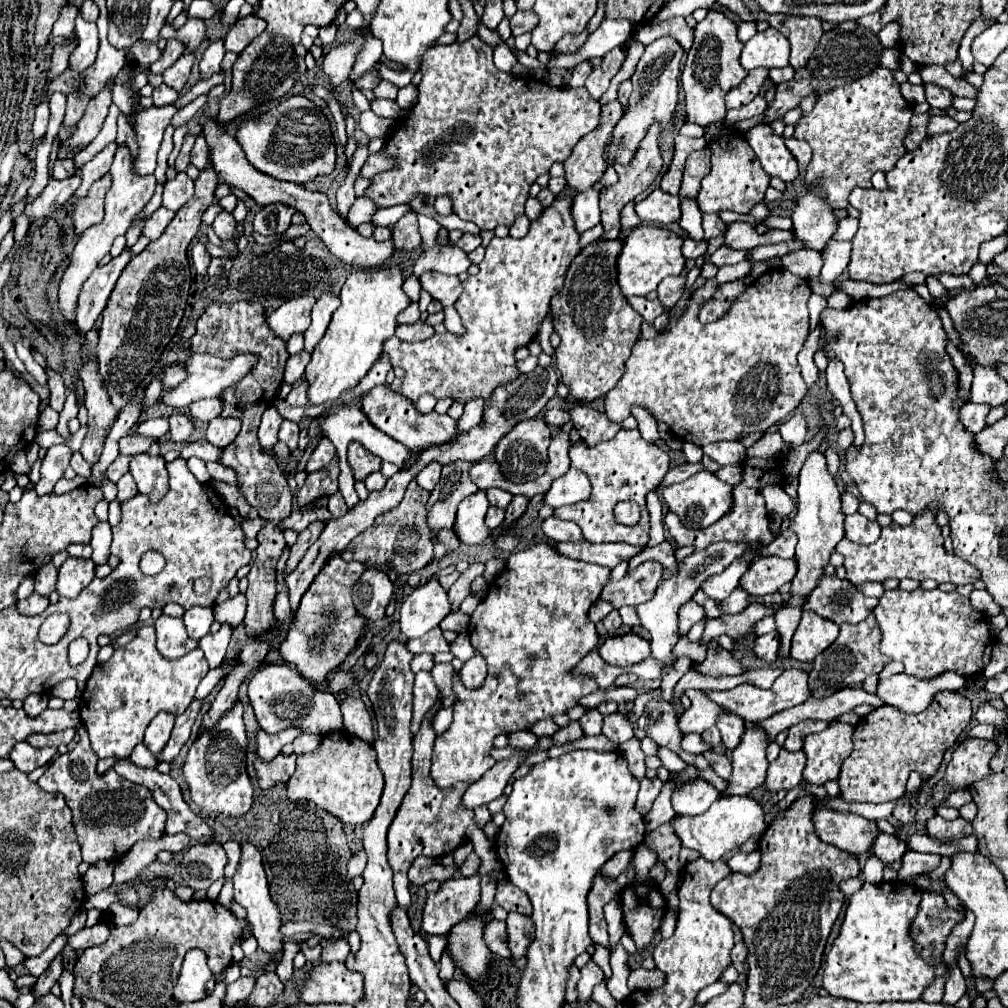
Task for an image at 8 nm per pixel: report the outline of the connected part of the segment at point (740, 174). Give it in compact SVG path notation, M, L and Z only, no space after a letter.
M737 130L731 132L729 136L721 136L717 142L709 144L709 148L713 152L711 172L701 180L701 190L697 194L699 210L701 212L733 210L739 214L749 214L749 210L765 198L765 190L769 186L769 176L757 162L753 148Z

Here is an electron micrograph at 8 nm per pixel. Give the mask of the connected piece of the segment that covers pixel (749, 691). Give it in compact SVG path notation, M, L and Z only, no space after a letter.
M791 668L791 670L785 670L785 672L773 682L773 686L771 686L769 690L761 690L761 688L757 688L757 686L753 686L753 684L741 684L741 686L737 686L737 688L733 688L733 690L725 690L725 692L707 690L705 696L707 696L709 700L721 704L723 708L735 712L735 714L741 716L743 720L755 722L755 720L765 720L767 716L773 716L773 714L777 714L777 712L781 712L781 710L785 710L785 708L793 708L793 706L797 706L797 704L803 704L803 702L811 696L811 688L809 688L807 678L809 678L807 672Z

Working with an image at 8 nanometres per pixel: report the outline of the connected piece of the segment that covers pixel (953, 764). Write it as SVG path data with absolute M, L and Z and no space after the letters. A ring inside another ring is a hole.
M963 740L953 750L953 758L945 770L945 782L955 788L969 788L989 772L989 760L995 754L993 740Z

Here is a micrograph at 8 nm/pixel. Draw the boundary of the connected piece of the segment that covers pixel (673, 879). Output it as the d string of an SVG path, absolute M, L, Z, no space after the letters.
M661 824L659 828L647 832L643 844L657 854L657 860L665 864L665 880L661 882L663 894L675 892L679 886L679 876L683 866L679 864L679 838L675 832L671 832L671 824Z

